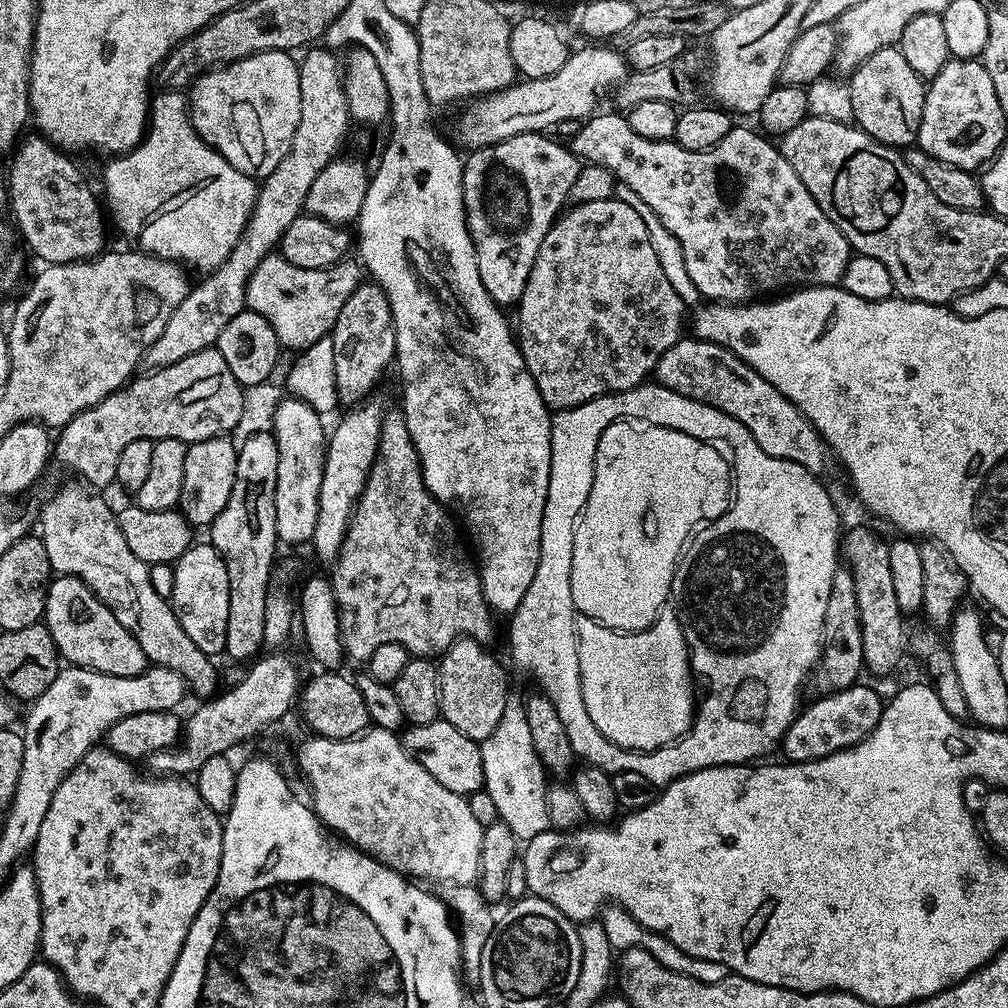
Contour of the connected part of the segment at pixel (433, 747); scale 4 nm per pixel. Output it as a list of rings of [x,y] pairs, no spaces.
[[[438,718],[429,724],[413,724],[405,727],[399,737],[406,754],[414,758],[414,762],[418,762],[418,766],[422,766],[426,774],[438,778],[438,782],[442,782],[446,790],[454,790],[454,794],[467,798],[485,787],[481,745],[466,738],[462,730],[454,730],[450,722]]]

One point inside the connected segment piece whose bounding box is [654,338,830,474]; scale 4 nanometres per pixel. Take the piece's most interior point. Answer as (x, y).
(705, 373)

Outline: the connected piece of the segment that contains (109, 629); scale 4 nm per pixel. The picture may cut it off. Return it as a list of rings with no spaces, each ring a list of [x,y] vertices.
[[[57,575],[49,583],[48,592],[44,595],[42,623],[48,628],[48,633],[52,635],[57,653],[75,667],[92,668],[96,672],[110,673],[118,677],[134,677],[144,672],[148,666],[145,652],[142,650],[142,646],[138,646],[138,642],[130,634],[130,630],[126,630],[126,626],[122,626],[122,622],[118,622],[118,618],[114,618],[114,614],[109,608],[78,578]]]

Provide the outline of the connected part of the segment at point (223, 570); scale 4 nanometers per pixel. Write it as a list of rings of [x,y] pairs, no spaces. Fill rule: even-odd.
[[[193,543],[174,561],[174,590],[170,603],[186,636],[208,656],[219,657],[228,641],[228,611],[230,610],[230,582],[228,566],[221,558],[219,547]]]

